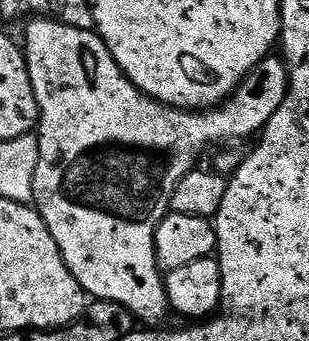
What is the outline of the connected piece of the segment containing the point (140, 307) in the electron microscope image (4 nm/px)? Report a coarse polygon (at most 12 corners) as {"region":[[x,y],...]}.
{"region":[[31,19],[33,205],[88,298],[168,316],[155,232],[214,141],[262,134],[287,62],[202,111],[98,33]]}

